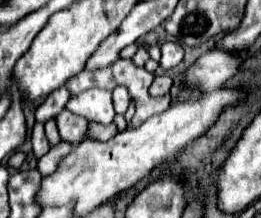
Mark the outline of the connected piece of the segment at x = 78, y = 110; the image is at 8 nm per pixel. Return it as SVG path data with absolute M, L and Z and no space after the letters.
M88 89L76 95L76 99L70 99L66 105L68 111L74 115L80 115L88 121L98 121L98 123L112 123L114 119L114 107L112 107L112 93L110 91L100 91L100 89Z

